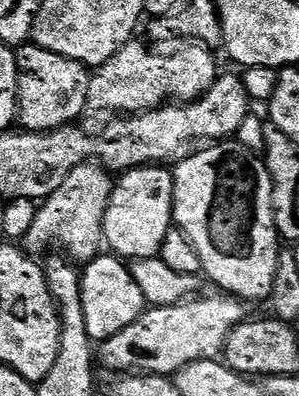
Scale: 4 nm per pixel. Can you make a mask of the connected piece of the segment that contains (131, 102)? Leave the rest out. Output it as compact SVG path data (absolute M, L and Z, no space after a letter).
M135 37L130 42L125 43L104 65L93 68L90 84L88 85L88 97L86 98L87 108L95 107L98 111L114 111L110 113L141 113L144 111L155 111L163 106L167 101L179 103L193 103L201 95L207 95L212 89L212 85L218 80L220 68L216 60L215 52L210 51L201 43L194 41L189 45L182 45L179 51L174 51L171 55L161 55L158 51L153 51L146 43L141 43L141 38Z

